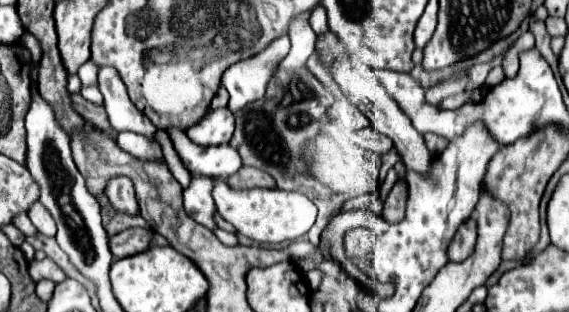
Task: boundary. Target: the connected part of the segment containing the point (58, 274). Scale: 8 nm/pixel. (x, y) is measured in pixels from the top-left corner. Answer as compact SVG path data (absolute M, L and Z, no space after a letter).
M44 258L42 262L38 262L38 260L30 262L30 278L34 282L40 282L40 280L46 278L46 280L52 280L52 282L58 284L58 282L66 280L66 274L56 262L52 262L50 258Z

